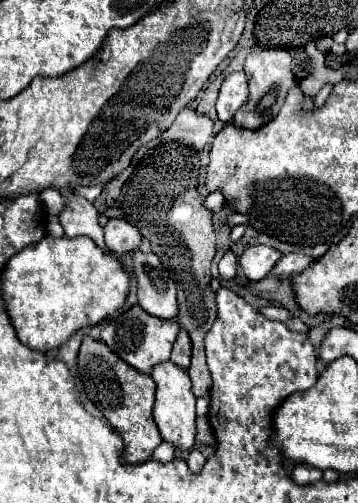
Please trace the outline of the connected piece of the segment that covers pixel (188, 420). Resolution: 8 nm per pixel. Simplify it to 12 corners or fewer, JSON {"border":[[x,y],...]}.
{"border":[[159,363],[153,417],[165,443],[195,445],[195,395],[185,369]]}

